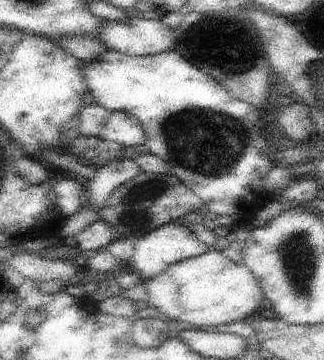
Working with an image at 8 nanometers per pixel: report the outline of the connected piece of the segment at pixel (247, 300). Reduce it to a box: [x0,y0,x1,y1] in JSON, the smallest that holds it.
[144,249,264,329]

